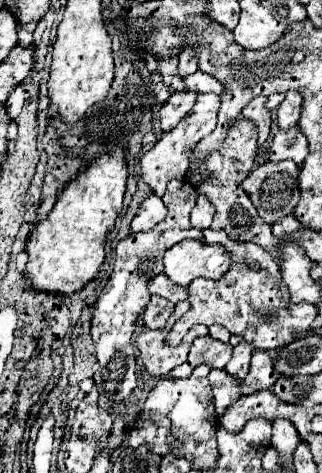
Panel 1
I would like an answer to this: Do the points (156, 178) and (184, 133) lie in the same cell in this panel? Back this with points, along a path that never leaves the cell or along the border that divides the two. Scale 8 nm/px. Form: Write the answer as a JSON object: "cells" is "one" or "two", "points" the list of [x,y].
{"cells":"one","points":[[158,173]]}

